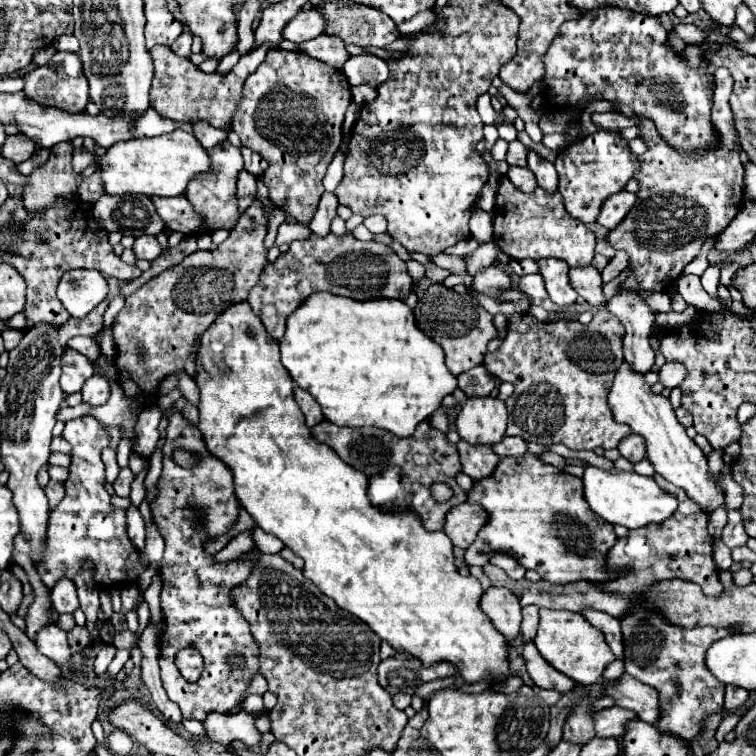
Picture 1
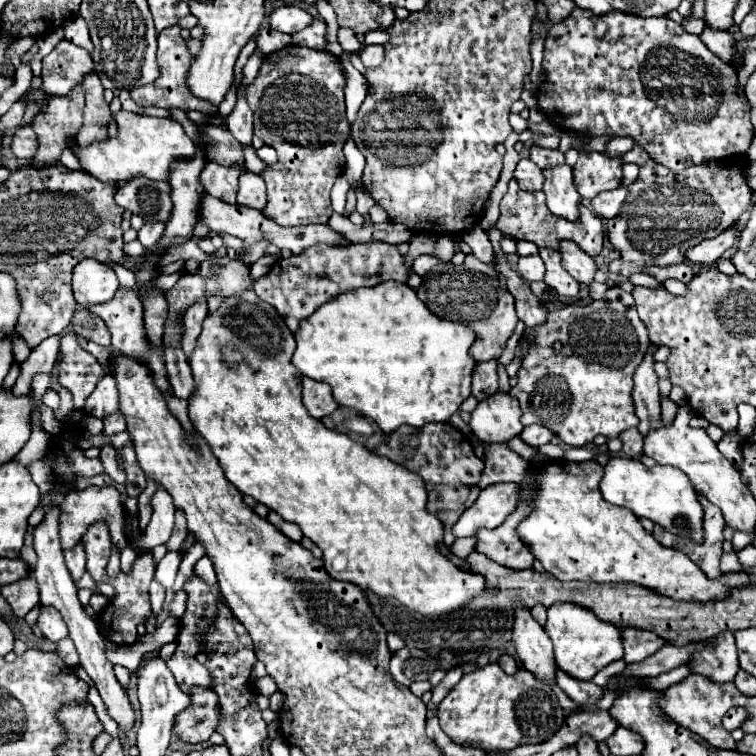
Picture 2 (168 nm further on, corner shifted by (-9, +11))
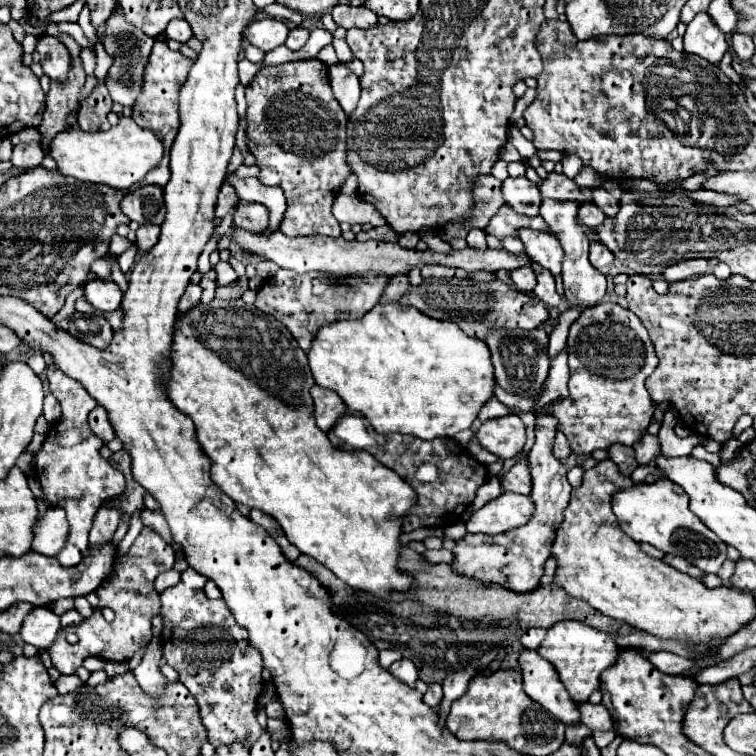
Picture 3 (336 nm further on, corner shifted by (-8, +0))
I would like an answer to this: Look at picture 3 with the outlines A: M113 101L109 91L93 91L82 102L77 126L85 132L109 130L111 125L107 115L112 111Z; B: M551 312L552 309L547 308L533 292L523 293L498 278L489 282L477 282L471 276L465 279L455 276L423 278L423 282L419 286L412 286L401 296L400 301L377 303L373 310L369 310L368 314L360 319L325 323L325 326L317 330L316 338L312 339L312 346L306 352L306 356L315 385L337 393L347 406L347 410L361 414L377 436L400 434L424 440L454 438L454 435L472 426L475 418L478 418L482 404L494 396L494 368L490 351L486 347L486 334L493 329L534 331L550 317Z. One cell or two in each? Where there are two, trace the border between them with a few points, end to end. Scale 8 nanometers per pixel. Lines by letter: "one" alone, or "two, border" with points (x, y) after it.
A: one
B: two, border (399, 302), (415, 306), (429, 316), (452, 320), (466, 334), (484, 342)

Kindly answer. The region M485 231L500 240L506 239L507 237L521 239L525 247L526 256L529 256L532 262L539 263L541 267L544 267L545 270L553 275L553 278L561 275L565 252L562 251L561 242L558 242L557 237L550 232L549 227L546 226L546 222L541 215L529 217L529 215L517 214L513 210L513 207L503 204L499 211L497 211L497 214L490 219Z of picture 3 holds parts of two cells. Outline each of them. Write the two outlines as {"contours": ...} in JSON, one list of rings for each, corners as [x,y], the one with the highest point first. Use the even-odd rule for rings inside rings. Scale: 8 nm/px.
{"contours":[[[[503,204],[497,214],[490,219],[485,231],[489,235],[502,240],[507,237],[518,238],[519,230],[524,228],[550,233],[550,229],[546,226],[546,222],[541,215],[529,217],[529,215],[517,214],[513,207],[506,204]]],[[[524,228],[519,230],[518,239],[523,242],[526,256],[529,256],[532,262],[539,263],[541,267],[553,275],[553,278],[561,275],[565,252],[562,251],[561,242],[558,242],[552,232],[542,233]]]]}

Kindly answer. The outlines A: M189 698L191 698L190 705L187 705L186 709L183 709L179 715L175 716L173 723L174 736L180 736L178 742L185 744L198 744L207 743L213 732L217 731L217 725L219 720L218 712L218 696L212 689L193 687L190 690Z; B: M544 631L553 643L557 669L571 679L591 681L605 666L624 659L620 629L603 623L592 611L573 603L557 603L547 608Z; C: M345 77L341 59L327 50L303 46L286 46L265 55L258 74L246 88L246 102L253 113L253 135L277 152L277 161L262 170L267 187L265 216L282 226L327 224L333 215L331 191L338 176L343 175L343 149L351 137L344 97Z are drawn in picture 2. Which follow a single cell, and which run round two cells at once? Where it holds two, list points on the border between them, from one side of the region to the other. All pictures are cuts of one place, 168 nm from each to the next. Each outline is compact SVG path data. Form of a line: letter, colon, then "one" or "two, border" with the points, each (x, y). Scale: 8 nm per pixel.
A: one
B: one
C: one

